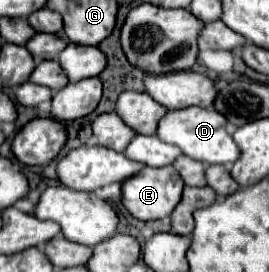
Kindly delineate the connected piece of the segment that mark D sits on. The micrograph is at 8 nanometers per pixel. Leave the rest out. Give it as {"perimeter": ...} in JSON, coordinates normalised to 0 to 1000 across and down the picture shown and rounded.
{"perimeter":[[[688,393],[688,401],[651,401],[651,408],[621,408],[599,438],[591,438],[591,460],[584,460],[584,504],[613,526],[636,526],[636,533],[658,533],[680,570],[725,585],[725,592],[747,592],[762,607],[792,607],[792,599],[814,599],[814,607],[836,607],[836,614],[859,614],[881,577],[888,577],[888,548],[881,533],[866,526],[859,496],[844,489],[844,438],[807,415],[799,401],[762,401],[762,393]]]}

